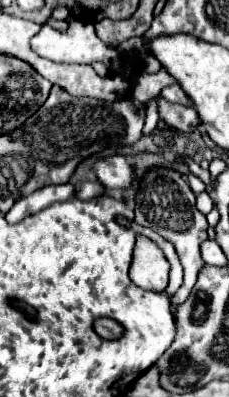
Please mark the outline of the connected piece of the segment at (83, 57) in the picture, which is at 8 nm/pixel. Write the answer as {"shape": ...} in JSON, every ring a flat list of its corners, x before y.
{"shape":[[73,16,67,18,67,30,59,32,55,28,44,24,41,28,41,32,31,40,31,48,35,50,39,56,47,58,54,62,67,63,67,64,93,64,93,62,103,62,105,66,109,66,109,70,115,70,119,72,121,68,121,56,117,50,109,48,107,44,103,44,97,34,95,34,95,28,93,24,87,24,87,22,81,22]]}

